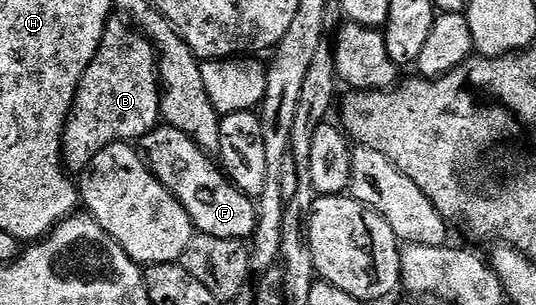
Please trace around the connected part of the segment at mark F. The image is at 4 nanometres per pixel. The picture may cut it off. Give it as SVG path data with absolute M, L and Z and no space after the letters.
M160 125L143 136L140 147L156 179L183 205L199 234L251 240L256 228L256 203L232 186L227 174L215 162L211 163L207 151L190 136L180 129Z

